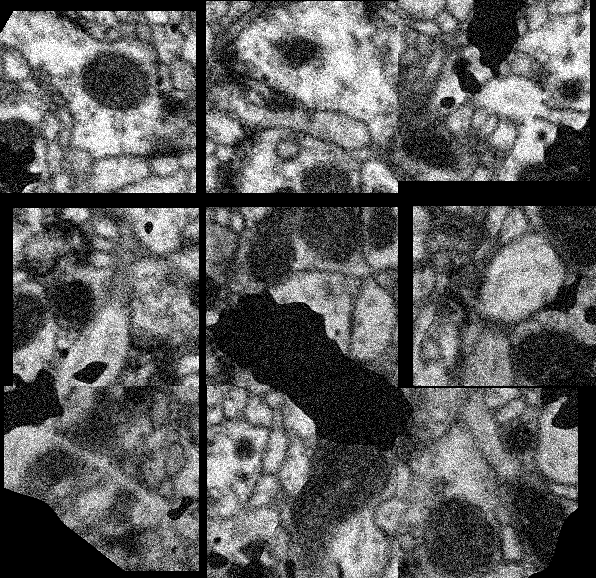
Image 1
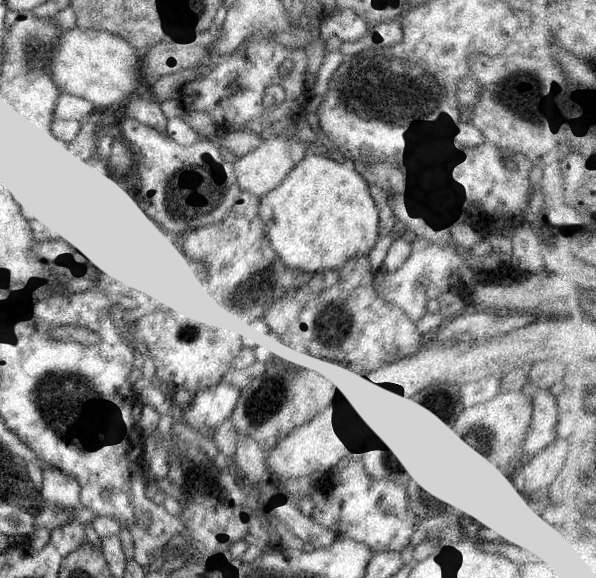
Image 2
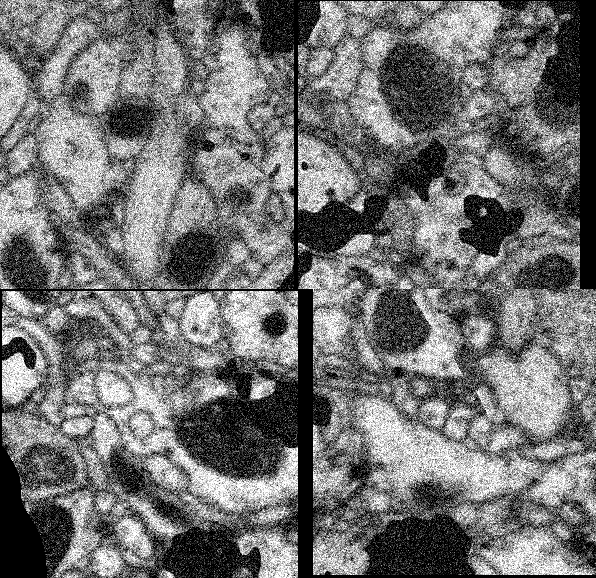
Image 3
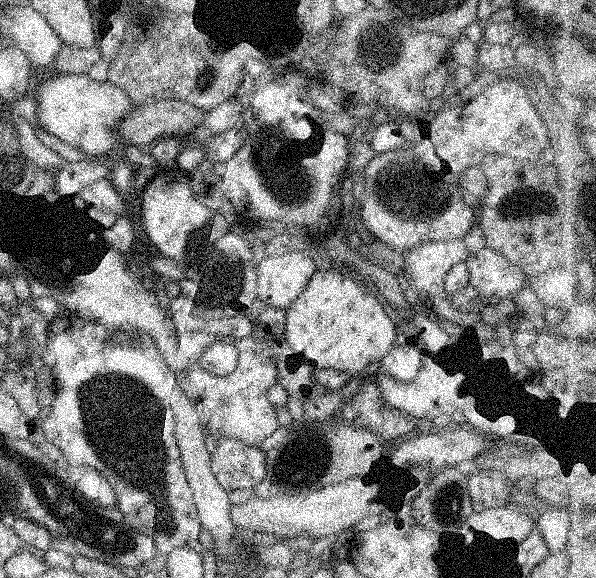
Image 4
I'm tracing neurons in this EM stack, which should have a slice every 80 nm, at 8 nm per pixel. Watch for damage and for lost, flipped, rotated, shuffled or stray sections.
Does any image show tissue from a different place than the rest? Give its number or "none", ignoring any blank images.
none

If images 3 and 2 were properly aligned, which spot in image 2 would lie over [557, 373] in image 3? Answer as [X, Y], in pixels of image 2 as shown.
[84, 35]

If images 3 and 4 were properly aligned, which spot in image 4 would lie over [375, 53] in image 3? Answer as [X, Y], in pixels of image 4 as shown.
[451, 226]

